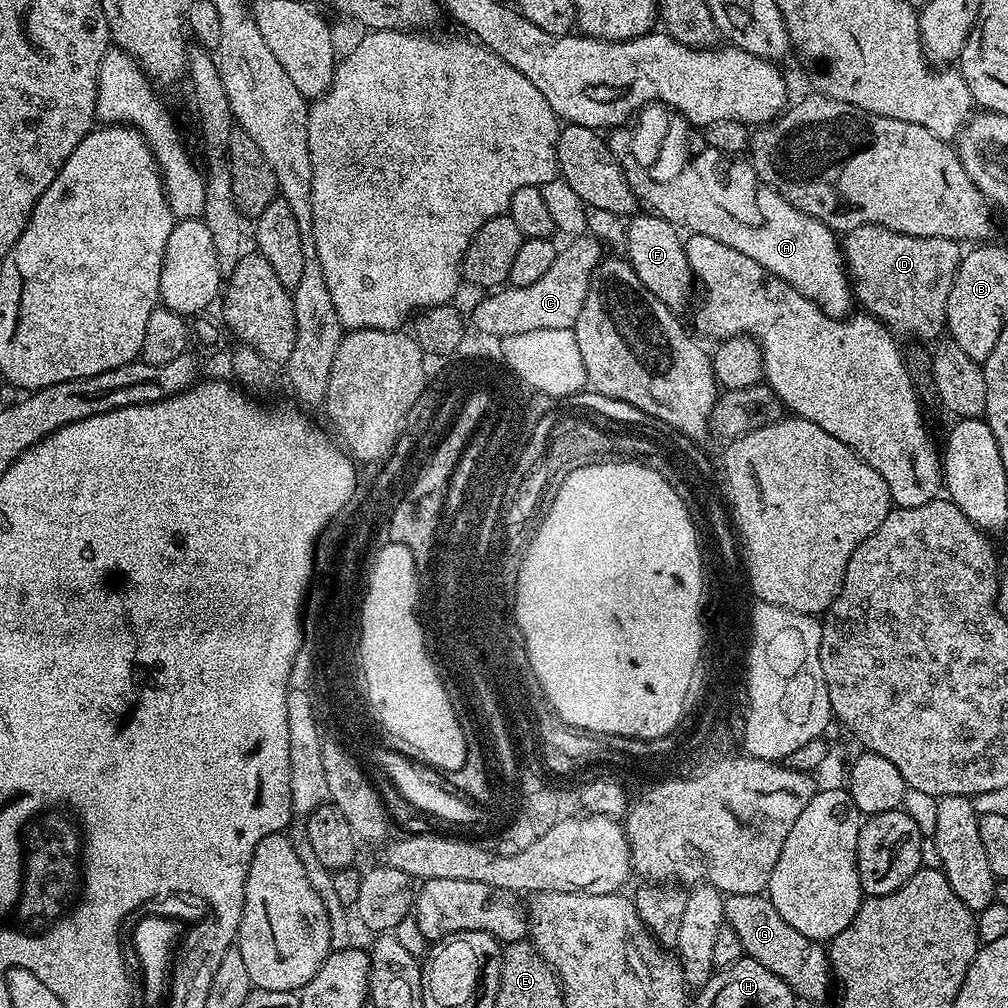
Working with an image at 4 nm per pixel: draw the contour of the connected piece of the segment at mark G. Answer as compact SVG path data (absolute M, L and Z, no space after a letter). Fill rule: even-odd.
M734 894L724 896L724 918L727 927L734 930L738 942L742 942L744 956L762 962L770 974L778 974L797 994L820 996L828 987L833 987L834 973L828 959L828 949L819 940L798 934L764 894Z

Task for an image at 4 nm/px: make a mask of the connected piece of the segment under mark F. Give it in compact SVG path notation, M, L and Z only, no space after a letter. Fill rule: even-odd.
M636 214L627 221L628 245L626 259L638 274L642 286L654 294L667 308L680 310L680 307L694 296L694 281L688 259L684 253L684 240L675 224L665 220L663 216Z

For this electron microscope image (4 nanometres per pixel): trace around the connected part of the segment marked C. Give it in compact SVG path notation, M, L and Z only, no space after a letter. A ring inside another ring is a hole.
M580 234L577 240L569 242L565 248L561 247L556 253L554 262L550 265L550 270L546 270L546 274L542 274L542 278L538 278L538 282L534 282L534 286L522 286L514 288L511 286L501 287L499 290L493 291L486 300L472 312L472 320L470 316L470 324L473 329L477 327L491 329L491 332L514 332L527 328L543 328L548 330L562 330L563 328L575 329L578 314L582 314L582 302L586 302L586 294L588 288L592 284L592 275L596 272L596 267L600 265L602 259L602 244L594 236L589 234Z

